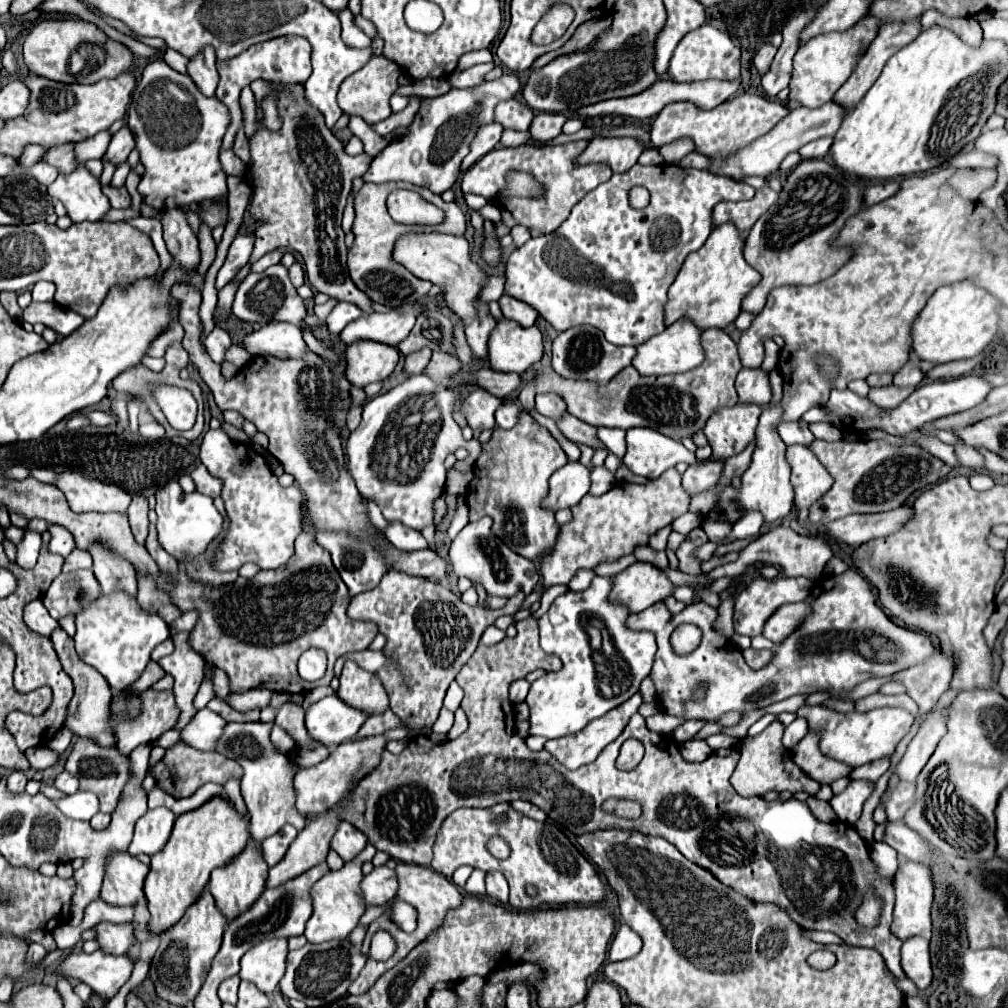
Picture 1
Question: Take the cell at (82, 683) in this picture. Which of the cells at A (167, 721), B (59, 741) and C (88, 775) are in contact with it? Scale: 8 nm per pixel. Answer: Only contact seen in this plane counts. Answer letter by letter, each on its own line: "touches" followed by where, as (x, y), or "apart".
A: touches (115, 737)
B: touches (69, 730)
C: touches (95, 740)

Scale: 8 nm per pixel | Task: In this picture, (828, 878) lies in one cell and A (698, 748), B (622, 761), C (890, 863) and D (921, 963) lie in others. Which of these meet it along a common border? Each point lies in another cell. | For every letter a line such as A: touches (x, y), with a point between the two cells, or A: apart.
A: touches (691, 761)
B: touches (619, 751)
C: touches (870, 853)
D: touches (900, 960)

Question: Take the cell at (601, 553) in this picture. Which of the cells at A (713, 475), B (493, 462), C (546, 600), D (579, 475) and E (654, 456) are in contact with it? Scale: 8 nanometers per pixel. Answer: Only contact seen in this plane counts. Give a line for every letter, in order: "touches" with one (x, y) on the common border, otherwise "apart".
A: touches (684, 488)
B: touches (553, 545)
C: touches (551, 586)
D: touches (579, 501)
E: touches (661, 473)

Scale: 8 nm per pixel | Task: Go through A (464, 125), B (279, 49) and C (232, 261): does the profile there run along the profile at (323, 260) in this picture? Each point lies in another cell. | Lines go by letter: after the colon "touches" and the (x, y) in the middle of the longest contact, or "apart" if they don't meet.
A: touches (368, 168)
B: touches (288, 85)
C: touches (249, 257)

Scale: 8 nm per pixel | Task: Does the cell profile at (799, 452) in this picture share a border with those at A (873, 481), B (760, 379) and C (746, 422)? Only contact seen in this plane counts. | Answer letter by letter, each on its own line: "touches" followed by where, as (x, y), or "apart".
A: touches (828, 471)
B: apart
C: apart

